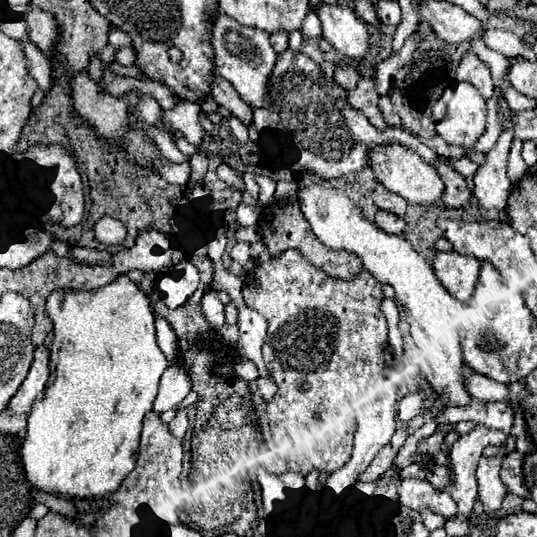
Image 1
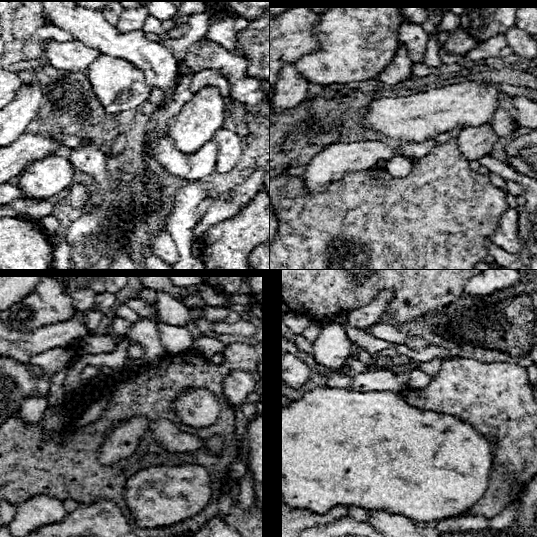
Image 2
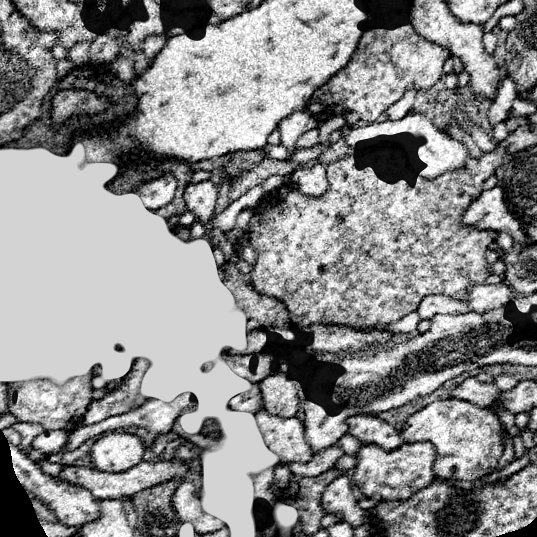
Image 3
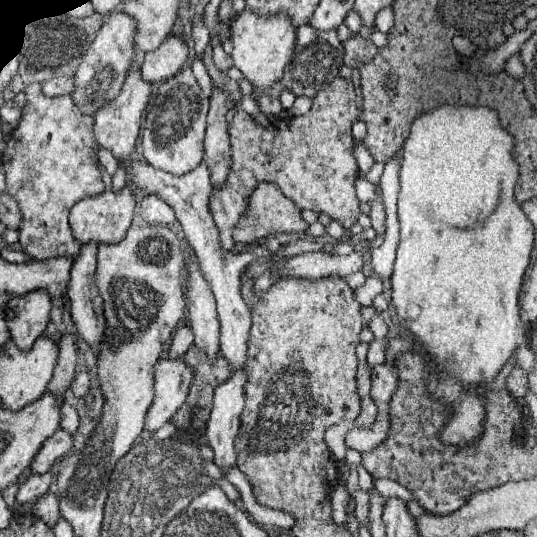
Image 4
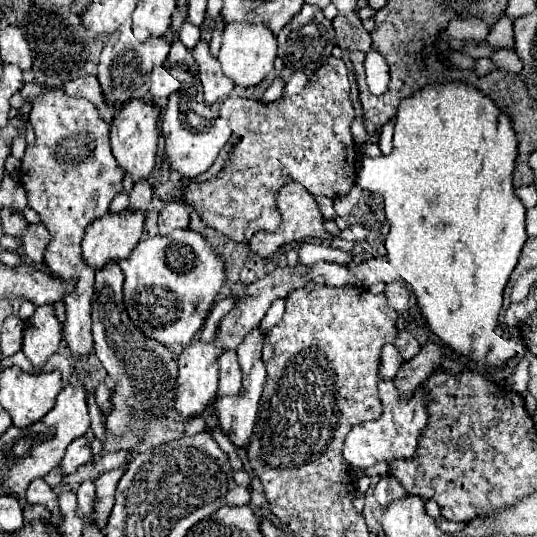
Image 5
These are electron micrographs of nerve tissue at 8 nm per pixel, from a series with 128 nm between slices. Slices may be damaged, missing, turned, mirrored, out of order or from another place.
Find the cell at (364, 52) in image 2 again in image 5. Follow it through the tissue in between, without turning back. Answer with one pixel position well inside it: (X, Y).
(28, 398)

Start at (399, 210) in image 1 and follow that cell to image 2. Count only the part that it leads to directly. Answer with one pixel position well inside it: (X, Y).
(159, 147)

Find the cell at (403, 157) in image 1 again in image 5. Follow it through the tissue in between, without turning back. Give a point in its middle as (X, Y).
(113, 237)

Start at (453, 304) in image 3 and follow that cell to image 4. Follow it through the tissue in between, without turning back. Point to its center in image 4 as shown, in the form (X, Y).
(184, 338)

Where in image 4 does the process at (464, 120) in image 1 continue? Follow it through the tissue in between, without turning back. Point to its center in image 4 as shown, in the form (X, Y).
(101, 77)

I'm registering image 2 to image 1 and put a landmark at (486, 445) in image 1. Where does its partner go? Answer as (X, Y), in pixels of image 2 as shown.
(453, 59)

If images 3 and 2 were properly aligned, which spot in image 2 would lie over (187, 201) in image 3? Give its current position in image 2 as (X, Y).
(217, 373)

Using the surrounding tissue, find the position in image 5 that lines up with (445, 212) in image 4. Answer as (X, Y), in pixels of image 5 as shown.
(433, 203)

